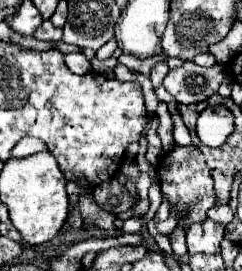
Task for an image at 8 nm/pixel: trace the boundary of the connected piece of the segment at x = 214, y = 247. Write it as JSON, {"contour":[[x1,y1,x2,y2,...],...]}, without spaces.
{"contour":[[206,218,204,222,196,222,186,230,186,246,188,254,220,254,220,242,224,238,226,226]]}

